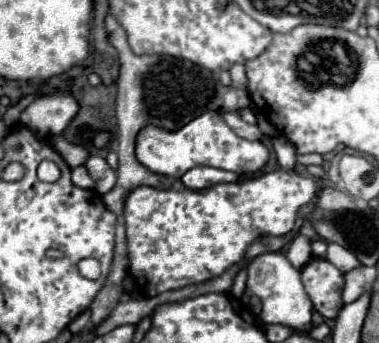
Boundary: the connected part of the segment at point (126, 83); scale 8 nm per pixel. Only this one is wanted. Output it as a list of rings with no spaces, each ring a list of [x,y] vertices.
[[[107,16],[105,30],[109,44],[119,54],[119,78],[117,78],[117,154],[119,154],[119,168],[117,168],[117,184],[111,192],[103,196],[105,206],[117,216],[117,244],[115,244],[115,256],[111,264],[111,272],[107,276],[105,286],[95,296],[95,300],[89,306],[91,322],[97,326],[103,318],[109,316],[113,306],[117,304],[119,294],[123,292],[121,282],[127,274],[127,248],[125,248],[125,226],[123,226],[123,202],[127,194],[137,186],[153,186],[153,188],[169,188],[173,180],[163,174],[149,172],[137,158],[135,158],[135,144],[141,128],[157,126],[165,130],[177,130],[189,124],[189,120],[195,120],[197,116],[209,112],[209,110],[221,110],[223,108],[223,96],[229,92],[227,86],[219,84],[219,76],[191,64],[189,60],[177,60],[177,58],[163,58],[163,56],[137,56],[127,42],[125,30],[119,26],[115,16]]]

